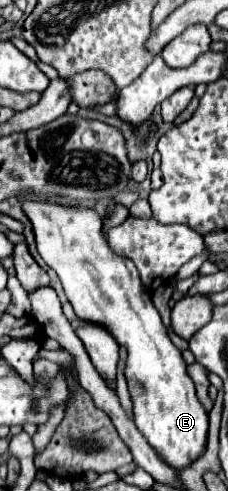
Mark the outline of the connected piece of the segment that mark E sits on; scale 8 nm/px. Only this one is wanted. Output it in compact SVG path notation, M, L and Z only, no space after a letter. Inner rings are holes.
M23 202L23 210L33 224L37 250L45 264L57 272L75 314L85 322L103 324L127 348L125 376L133 398L133 420L141 434L163 462L169 462L175 470L189 468L207 448L207 412L195 396L195 386L185 372L185 360L169 340L135 264L111 252L101 234L103 220L91 208Z

